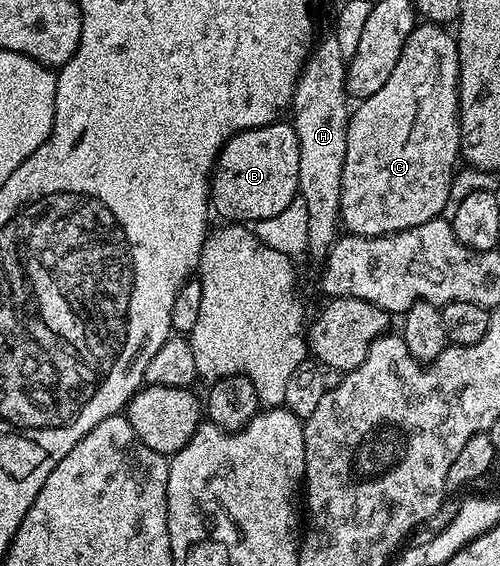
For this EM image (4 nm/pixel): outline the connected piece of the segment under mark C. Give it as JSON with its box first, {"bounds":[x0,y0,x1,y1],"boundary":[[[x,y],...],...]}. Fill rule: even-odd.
{"bounds":[341,22,461,236],"boundary":[[[421,22],[414,27],[411,35],[407,38],[407,42],[403,46],[403,54],[399,54],[399,62],[395,62],[395,70],[391,70],[391,78],[387,78],[387,82],[383,82],[383,86],[379,86],[379,90],[375,94],[368,96],[366,100],[360,101],[352,109],[349,118],[349,133],[347,134],[347,154],[343,162],[343,182],[341,183],[341,224],[346,233],[355,236],[389,236],[393,232],[406,232],[408,228],[414,228],[420,224],[427,223],[428,220],[438,219],[442,215],[441,212],[445,208],[445,203],[449,200],[449,187],[453,184],[453,167],[456,166],[457,160],[459,164],[459,153],[461,150],[461,124],[459,121],[459,113],[457,111],[457,79],[459,78],[459,64],[457,62],[457,42],[452,35],[449,36],[444,27],[438,26],[432,22]]]}

